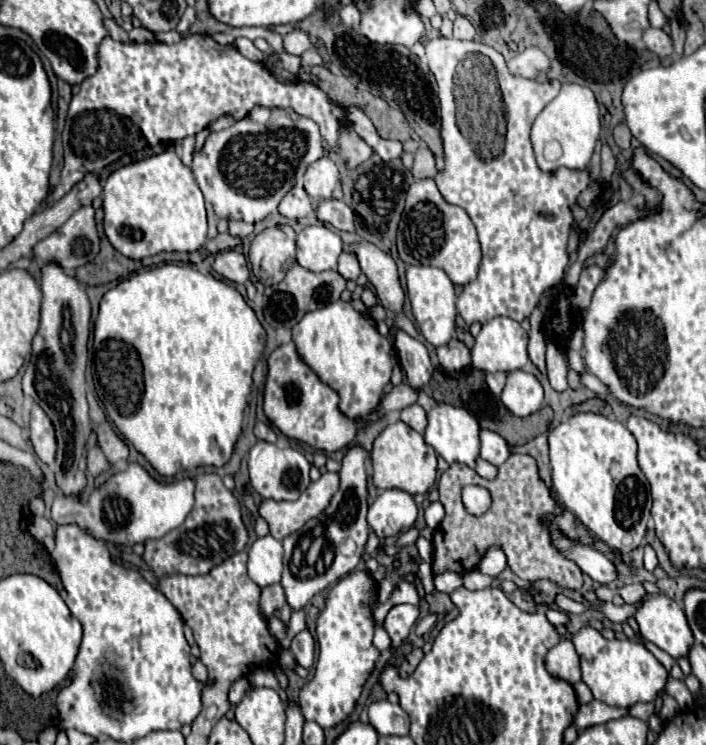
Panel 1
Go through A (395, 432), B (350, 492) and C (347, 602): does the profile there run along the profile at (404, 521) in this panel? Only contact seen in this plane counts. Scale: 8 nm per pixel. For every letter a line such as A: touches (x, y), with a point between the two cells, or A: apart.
A: touches (398, 489)
B: touches (365, 518)
C: apart

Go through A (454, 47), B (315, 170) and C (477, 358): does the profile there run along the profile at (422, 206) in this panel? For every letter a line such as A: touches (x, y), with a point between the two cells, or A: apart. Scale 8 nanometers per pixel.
A: touches (472, 223)
B: apart
C: apart

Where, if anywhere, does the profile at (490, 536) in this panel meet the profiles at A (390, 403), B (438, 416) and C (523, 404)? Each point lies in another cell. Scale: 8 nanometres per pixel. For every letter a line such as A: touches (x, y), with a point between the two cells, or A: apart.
A: apart
B: touches (461, 463)
C: apart

